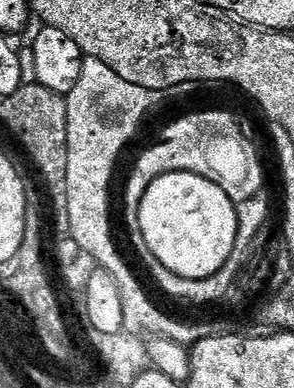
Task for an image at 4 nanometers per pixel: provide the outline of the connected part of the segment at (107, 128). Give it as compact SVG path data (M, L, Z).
M85 57L80 70L80 82L72 86L67 94L66 109L68 110L68 218L70 219L69 235L79 243L81 251L86 256L90 255L97 267L108 270L112 278L118 276L116 286L122 284L120 298L126 300L126 314L124 320L130 320L134 328L154 328L154 309L158 307L148 293L142 289L142 284L136 278L133 267L122 272L122 265L128 262L125 255L118 253L114 245L114 232L110 229L110 179L114 176L114 167L118 164L118 155L126 148L126 143L138 132L142 119L150 112L153 104L162 104L168 98L166 92L153 92L147 88L136 88L133 84L124 82L112 66L104 66L100 58Z

